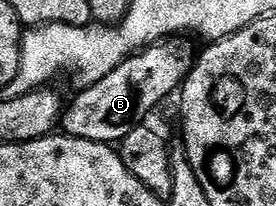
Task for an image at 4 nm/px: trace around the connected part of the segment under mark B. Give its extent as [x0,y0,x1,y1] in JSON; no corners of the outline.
[62,35,198,145]

